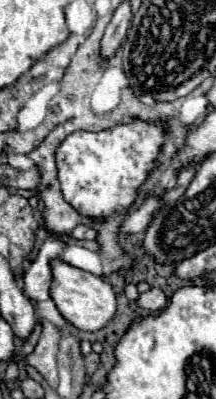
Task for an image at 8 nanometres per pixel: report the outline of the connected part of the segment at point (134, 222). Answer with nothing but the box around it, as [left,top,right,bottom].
[121,198,165,236]

